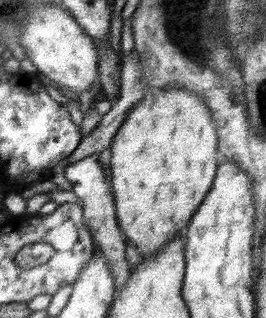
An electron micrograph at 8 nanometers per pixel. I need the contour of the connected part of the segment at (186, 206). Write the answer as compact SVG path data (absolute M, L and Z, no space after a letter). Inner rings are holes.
M172 85L170 89L155 89L151 98L140 99L125 115L112 139L110 152L110 183L115 200L115 213L125 240L148 248L139 254L158 251L158 246L172 241L176 232L184 232L194 211L204 201L216 176L218 135L210 106L188 88Z

